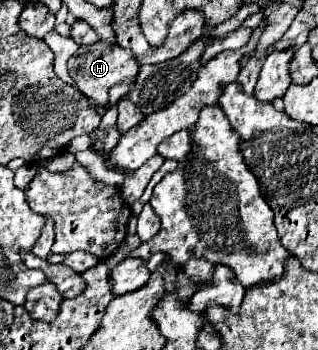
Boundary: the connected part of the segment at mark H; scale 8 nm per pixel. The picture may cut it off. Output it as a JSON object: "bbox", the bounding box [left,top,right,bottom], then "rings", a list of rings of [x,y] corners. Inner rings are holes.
{"bbox":[68,42,138,106],"rings":[[[96,42],[92,46],[80,46],[76,54],[68,60],[68,72],[72,80],[76,82],[76,88],[88,96],[94,98],[100,106],[108,106],[108,92],[116,84],[128,84],[134,82],[138,74],[138,62],[134,54],[120,46],[110,46],[106,42]]]}

